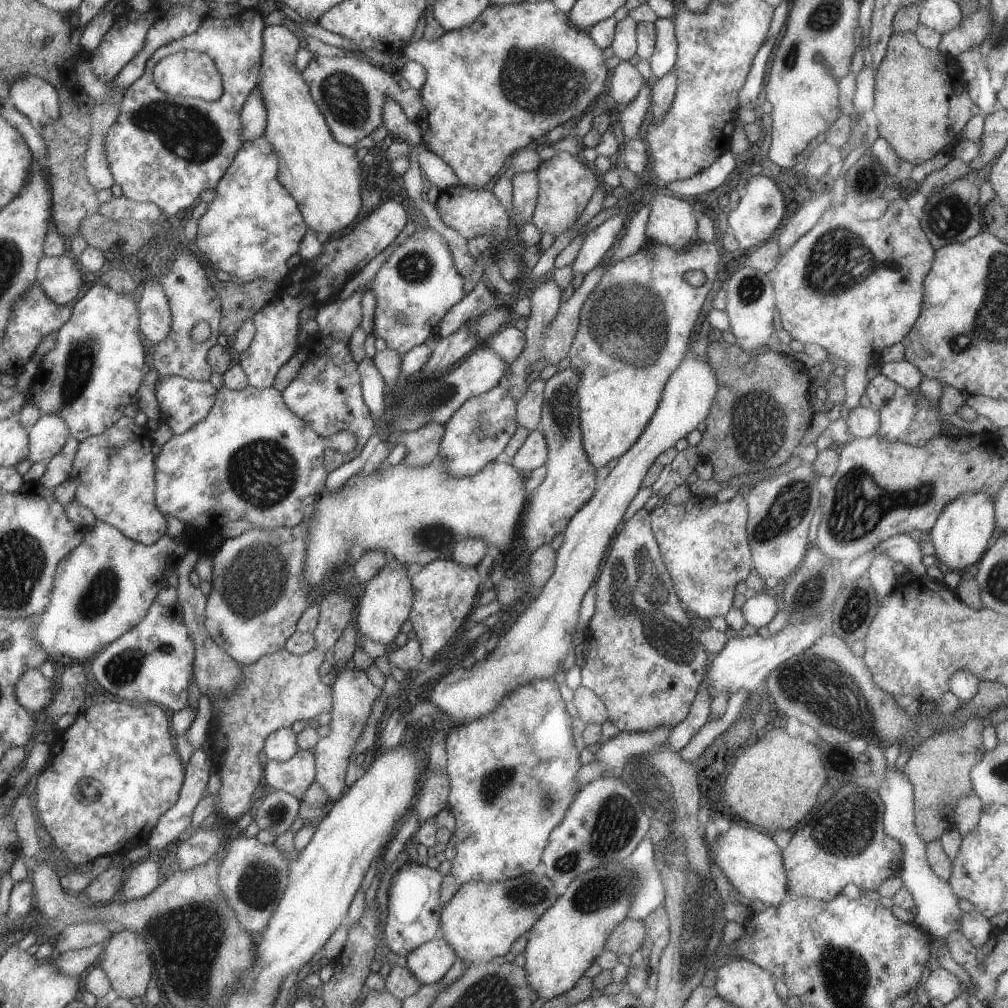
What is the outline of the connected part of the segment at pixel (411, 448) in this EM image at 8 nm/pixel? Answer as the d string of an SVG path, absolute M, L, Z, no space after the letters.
M429 421L414 431L403 433L401 444L406 453L401 463L410 467L420 467L427 464L438 454L439 441L444 433L444 425Z

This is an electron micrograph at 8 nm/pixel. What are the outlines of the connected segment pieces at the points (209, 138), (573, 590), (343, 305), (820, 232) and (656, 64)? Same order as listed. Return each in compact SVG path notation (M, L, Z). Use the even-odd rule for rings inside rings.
M244 9L226 19L207 16L195 34L161 47L149 60L145 74L123 94L120 104L122 113L107 131L105 148L116 182L121 185L127 198L143 203L155 203L165 213L177 214L189 206L195 207L200 202L199 196L207 189L214 189L219 179L229 170L243 142L239 113L260 77L264 27L262 17L252 9ZM185 50L204 52L214 62L222 82L222 93L217 100L170 95L159 88L154 77L155 67L164 61L165 57L178 58L181 54L179 51Z
M686 352L681 364L669 375L659 404L637 440L618 458L615 467L607 473L593 496L566 524L563 539L556 550L553 574L545 581L533 598L526 601L525 610L515 622L501 634L499 642L469 668L459 667L445 674L429 696L429 702L443 712L450 721L463 725L493 712L501 699L518 686L533 679L551 678L569 650L575 634L579 604L587 592L607 553L614 534L622 524L627 505L640 489L647 469L656 458L674 446L679 438L685 438L701 421L705 421L717 388L712 368L703 356Z
M361 286L347 299L335 297L331 302L318 307L314 318L318 324L315 338L311 338L307 344L306 358L295 378L280 392L287 408L321 438L339 431L347 431L356 438L355 448L347 453L333 449L323 451L323 468L327 474L359 456L367 439L375 433L374 421L369 417L370 410L362 399L356 363L351 359L348 347L351 332L361 320L359 301L365 290L366 286Z
M835 192L831 194L831 198L833 198L833 200L831 200L831 206L825 208L825 212L823 212L821 218L815 222L815 226L813 226L807 234L800 236L797 242L792 244L792 247L788 248L785 254L779 257L776 266L769 275L774 290L774 308L779 312L782 329L789 334L789 338L797 340L797 342L800 342L802 345L806 345L807 343L818 344L821 348L824 348L828 354L831 354L831 356L836 356L846 362L846 373L841 377L841 382L846 392L843 404L845 408L852 409L859 405L859 400L861 400L861 396L863 396L868 383L868 379L865 377L865 370L867 370L867 366L870 364L870 354L883 350L885 346L900 342L900 340L908 334L915 320L917 320L921 312L922 298L924 295L922 282L934 260L935 250L929 244L921 228L920 220L909 211L905 199L898 198L890 201L883 216L880 216L877 220L865 220L865 222L861 222L861 220L855 220L853 214L845 212L839 202L835 204Z
M657 17L653 26L656 32L656 42L648 63L652 75L661 78L675 64L677 43L674 35L674 24L670 18Z

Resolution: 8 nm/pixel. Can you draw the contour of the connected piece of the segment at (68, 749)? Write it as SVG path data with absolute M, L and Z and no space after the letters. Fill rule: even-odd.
M97 700L95 704L81 712L69 728L57 732L56 738L51 744L50 758L45 767L37 774L38 781L36 784L38 816L51 836L54 852L64 855L75 864L87 864L87 862L92 863L93 860L97 860L99 856L123 856L137 846L147 846L162 816L179 802L183 785L186 782L187 764L183 763L179 752L175 750L171 723L168 710L157 703L146 703L139 707L133 707L133 704L119 702L119 700L117 702Z

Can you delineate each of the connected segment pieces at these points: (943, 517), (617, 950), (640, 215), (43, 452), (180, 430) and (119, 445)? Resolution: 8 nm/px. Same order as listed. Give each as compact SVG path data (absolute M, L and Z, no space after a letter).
M966 492L960 493L943 507L925 538L932 542L934 557L941 564L945 564L953 572L961 573L979 562L996 532L993 501L982 492Z
M623 919L607 937L604 950L613 951L617 956L631 956L646 939L646 926L641 919Z
M644 202L639 206L639 210L631 218L629 217L627 226L624 226L625 234L619 240L619 245L615 248L615 252L613 252L612 257L609 259L609 264L635 254L646 244L645 229L649 214L649 204Z
M44 414L29 431L31 437L29 460L55 464L72 437L67 421L59 414Z
M177 375L159 377L155 386L155 394L161 409L161 421L167 423L175 435L182 435L207 418L217 398L217 389L208 380L192 381Z
M123 417L108 431L81 441L73 462L70 478L77 484L75 500L89 508L97 521L117 528L141 545L154 545L168 534L168 520L156 504L156 458L151 452L154 439L147 426L137 424L133 417Z

